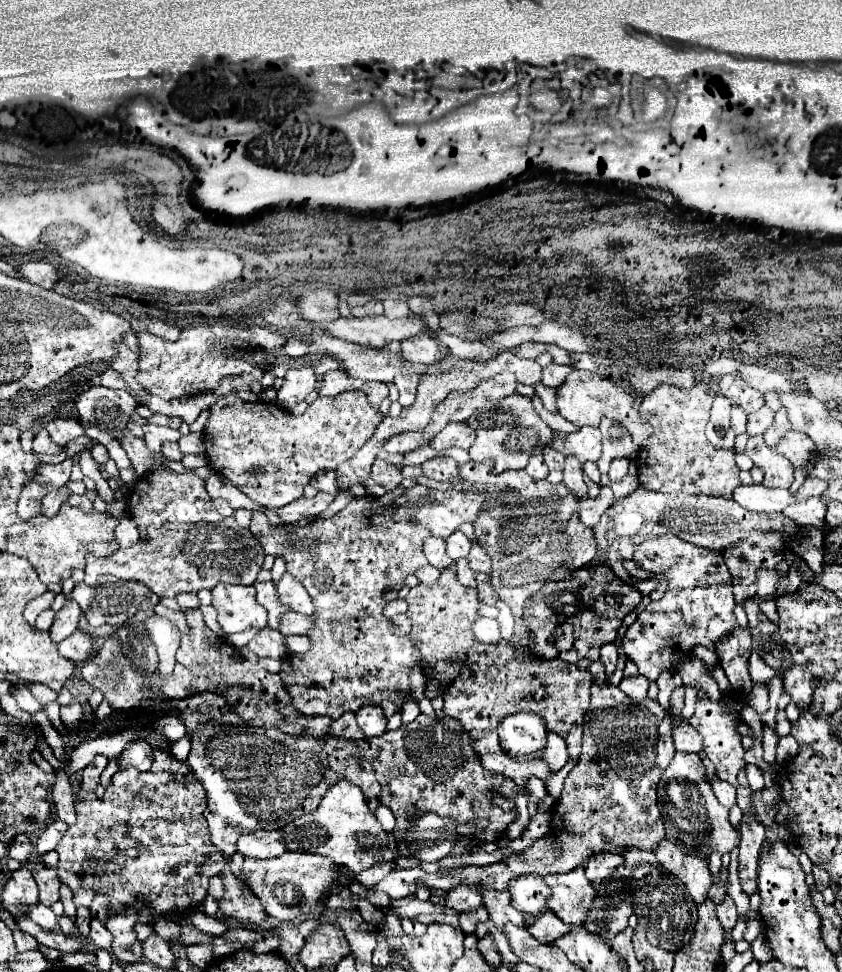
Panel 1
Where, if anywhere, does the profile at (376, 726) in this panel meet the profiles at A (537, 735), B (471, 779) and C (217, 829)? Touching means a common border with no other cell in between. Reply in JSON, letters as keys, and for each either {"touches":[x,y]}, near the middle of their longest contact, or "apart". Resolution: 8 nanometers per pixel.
{"A":"apart","B":{"touches":[376,736]},"C":{"touches":[358,725]}}

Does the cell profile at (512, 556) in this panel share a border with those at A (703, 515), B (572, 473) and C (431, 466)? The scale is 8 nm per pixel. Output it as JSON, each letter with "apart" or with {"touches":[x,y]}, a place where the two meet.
{"A":{"touches":[595,539]},"B":{"touches":[571,490]},"C":{"touches":[460,477]}}

